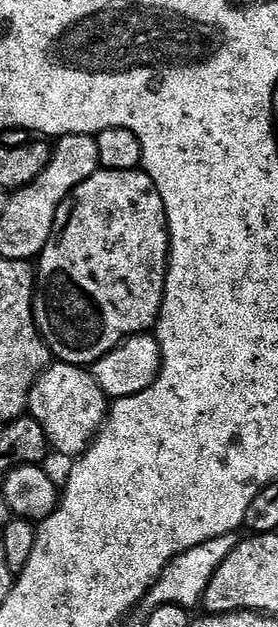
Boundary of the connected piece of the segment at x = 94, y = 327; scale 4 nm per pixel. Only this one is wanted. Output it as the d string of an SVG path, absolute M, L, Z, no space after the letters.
M137 168L134 170L106 170L99 169L95 174L91 174L87 180L82 184L78 184L78 188L72 190L72 196L70 199L70 205L67 207L68 219L61 221L58 226L58 233L48 241L48 247L40 253L38 261L34 266L34 289L32 291L32 319L36 322L36 331L40 334L40 338L48 346L49 355L57 363L66 366L82 366L85 368L95 367L99 358L104 358L110 351L116 349L125 338L135 338L138 334L151 331L156 325L157 318L160 317L160 306L164 303L164 276L168 268L168 217L164 211L164 205L162 204L162 196L158 192L158 188L154 184L154 180L150 175L144 173L143 169Z

